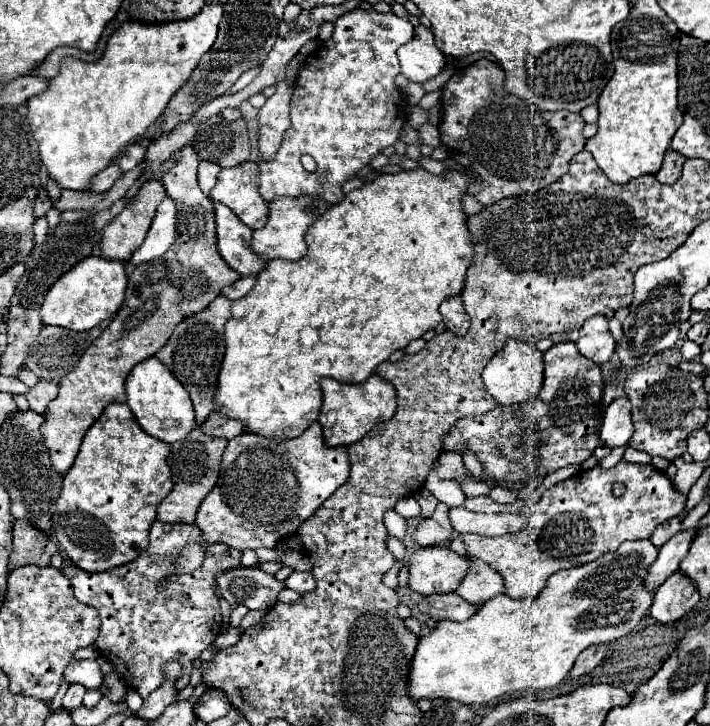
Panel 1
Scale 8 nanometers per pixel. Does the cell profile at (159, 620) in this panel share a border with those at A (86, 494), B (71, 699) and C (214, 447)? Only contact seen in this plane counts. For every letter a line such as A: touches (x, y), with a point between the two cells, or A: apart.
A: touches (118, 565)
B: apart
C: touches (175, 522)

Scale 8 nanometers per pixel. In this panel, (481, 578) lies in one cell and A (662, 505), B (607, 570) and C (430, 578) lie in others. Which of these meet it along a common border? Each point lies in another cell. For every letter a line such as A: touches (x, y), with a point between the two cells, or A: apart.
A: touches (493, 569)
B: touches (491, 598)
C: touches (464, 575)

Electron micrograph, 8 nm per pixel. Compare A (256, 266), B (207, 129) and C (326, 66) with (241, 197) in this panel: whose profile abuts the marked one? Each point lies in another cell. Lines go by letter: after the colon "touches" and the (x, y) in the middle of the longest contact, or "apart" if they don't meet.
A: touches (234, 213)
B: touches (235, 165)
C: touches (258, 184)

